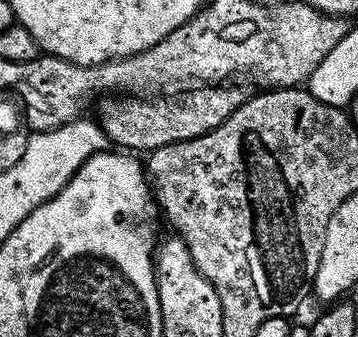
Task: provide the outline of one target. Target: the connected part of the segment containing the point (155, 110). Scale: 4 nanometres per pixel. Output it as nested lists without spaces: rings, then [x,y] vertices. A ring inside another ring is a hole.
[[[207,85],[203,91],[203,113],[183,113],[183,101],[171,95],[159,95],[154,99],[128,96],[124,99],[119,95],[107,95],[98,102],[99,117],[97,123],[103,128],[112,146],[123,151],[143,149],[150,151],[160,149],[173,143],[181,143],[189,139],[197,139],[211,130],[215,130],[243,105],[244,93],[233,89],[228,91],[225,85]],[[175,97],[175,98],[171,98]],[[120,145],[120,146],[119,146]]]

